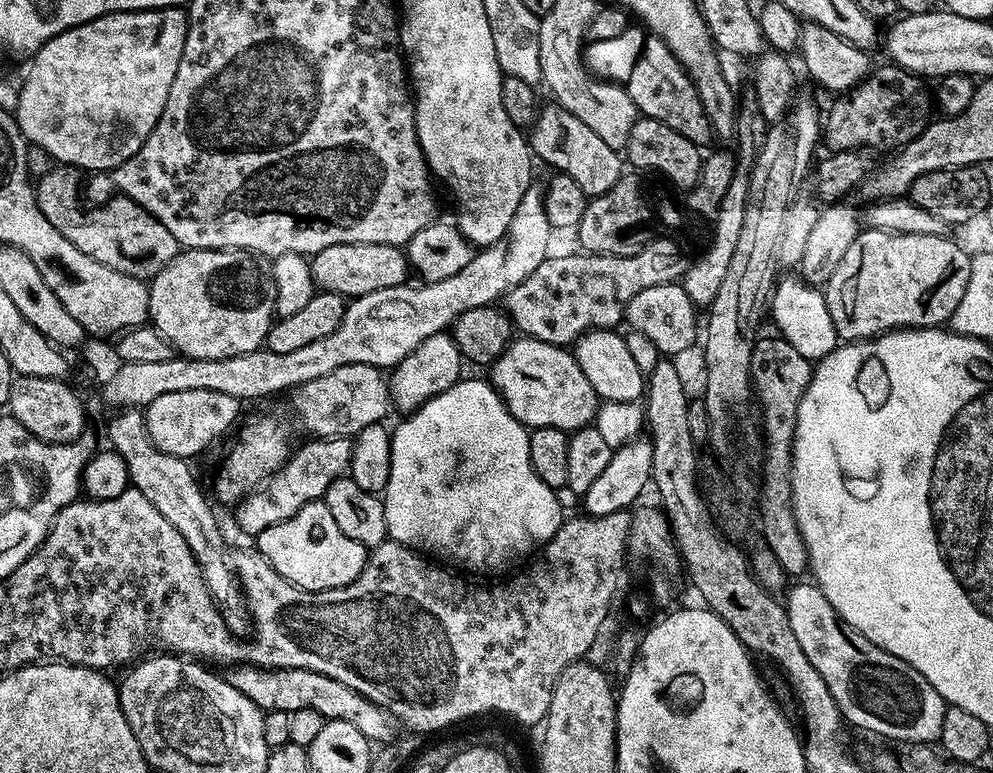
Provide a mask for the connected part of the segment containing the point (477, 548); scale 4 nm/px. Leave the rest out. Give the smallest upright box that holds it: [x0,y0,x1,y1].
[382,378,565,576]

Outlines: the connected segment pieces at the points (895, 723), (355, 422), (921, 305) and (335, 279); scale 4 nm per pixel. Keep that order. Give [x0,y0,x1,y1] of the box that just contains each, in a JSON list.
[[787,582,946,746],[291,364,390,438],[823,228,972,342],[310,242,410,298]]

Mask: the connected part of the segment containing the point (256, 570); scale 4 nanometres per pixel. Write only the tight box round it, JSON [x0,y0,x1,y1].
[234,550,346,668]

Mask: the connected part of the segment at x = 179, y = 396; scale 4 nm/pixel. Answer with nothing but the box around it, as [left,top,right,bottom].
[145,390,241,458]

